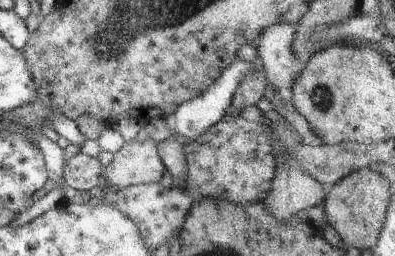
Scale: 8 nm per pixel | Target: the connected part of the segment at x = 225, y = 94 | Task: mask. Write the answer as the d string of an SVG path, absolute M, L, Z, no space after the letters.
M236 58L199 97L178 105L175 111L166 118L169 133L176 132L182 135L182 139L198 137L205 133L208 128L214 126L227 112L231 111L230 106L235 90L246 74L255 69L259 67Z

